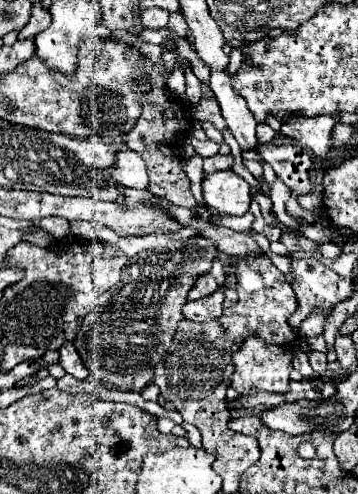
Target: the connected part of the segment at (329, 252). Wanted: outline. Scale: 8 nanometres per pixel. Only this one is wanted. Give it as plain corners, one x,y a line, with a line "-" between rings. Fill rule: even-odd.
326,241
326,243
320,243
316,251
318,251
322,257
334,259
334,257
338,257
338,255
342,253
342,245
338,245
338,243
334,243
334,241

